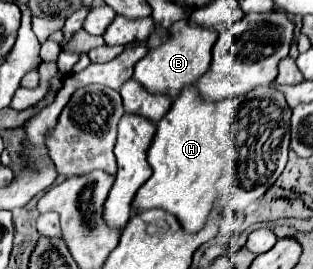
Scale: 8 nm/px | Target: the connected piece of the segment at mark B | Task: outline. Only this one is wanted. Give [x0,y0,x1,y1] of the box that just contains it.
[133,22,219,100]

